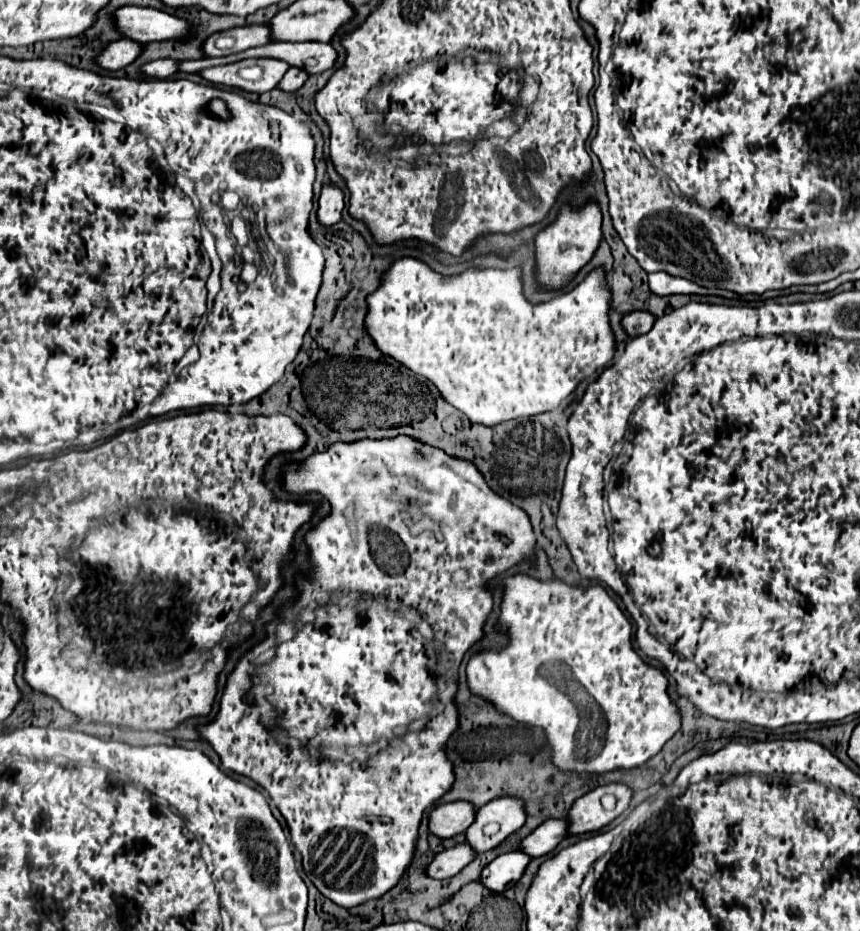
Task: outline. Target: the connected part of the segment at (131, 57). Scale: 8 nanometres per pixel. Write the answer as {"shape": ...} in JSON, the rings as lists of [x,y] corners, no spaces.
{"shape":[[[127,37],[113,41],[105,47],[105,53],[99,57],[99,65],[109,71],[117,71],[133,63],[143,53],[143,43],[131,41]]]}

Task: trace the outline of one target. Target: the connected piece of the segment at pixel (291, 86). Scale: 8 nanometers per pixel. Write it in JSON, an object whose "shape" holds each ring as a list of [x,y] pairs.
{"shape":[[[291,67],[285,77],[281,79],[281,83],[277,85],[279,89],[283,91],[297,91],[299,87],[303,87],[303,83],[309,79],[309,73],[305,69],[297,69],[297,67]]]}

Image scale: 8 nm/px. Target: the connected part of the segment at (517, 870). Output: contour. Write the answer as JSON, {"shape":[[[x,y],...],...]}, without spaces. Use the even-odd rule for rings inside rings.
{"shape":[[[509,851],[505,855],[499,855],[493,863],[485,867],[485,873],[481,873],[481,883],[487,885],[487,889],[495,893],[503,893],[505,889],[513,887],[521,875],[525,873],[527,865],[533,857],[529,857],[525,851]]]}

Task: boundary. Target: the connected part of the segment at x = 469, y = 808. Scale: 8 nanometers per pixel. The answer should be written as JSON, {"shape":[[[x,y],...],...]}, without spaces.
{"shape":[[[451,801],[433,809],[429,817],[429,831],[441,839],[465,833],[475,821],[477,807],[471,801]]]}

